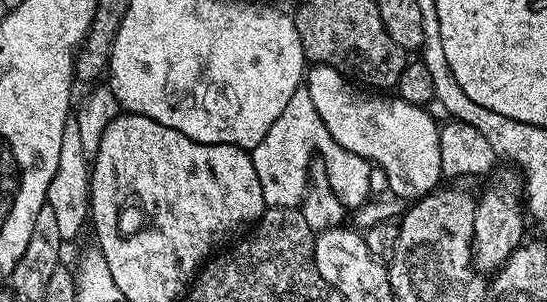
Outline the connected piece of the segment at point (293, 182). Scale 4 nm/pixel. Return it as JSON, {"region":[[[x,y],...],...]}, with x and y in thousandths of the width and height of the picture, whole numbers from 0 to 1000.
{"region":[[[550,285],[528,325],[528,351],[514,364],[514,391],[492,417],[492,444],[477,457],[472,483],[457,493],[463,563],[470,563],[470,603],[477,603],[477,642],[488,689],[547,689],[561,639],[561,573],[569,553],[576,500],[569,477],[590,464],[587,384],[572,351],[559,285]]]}

